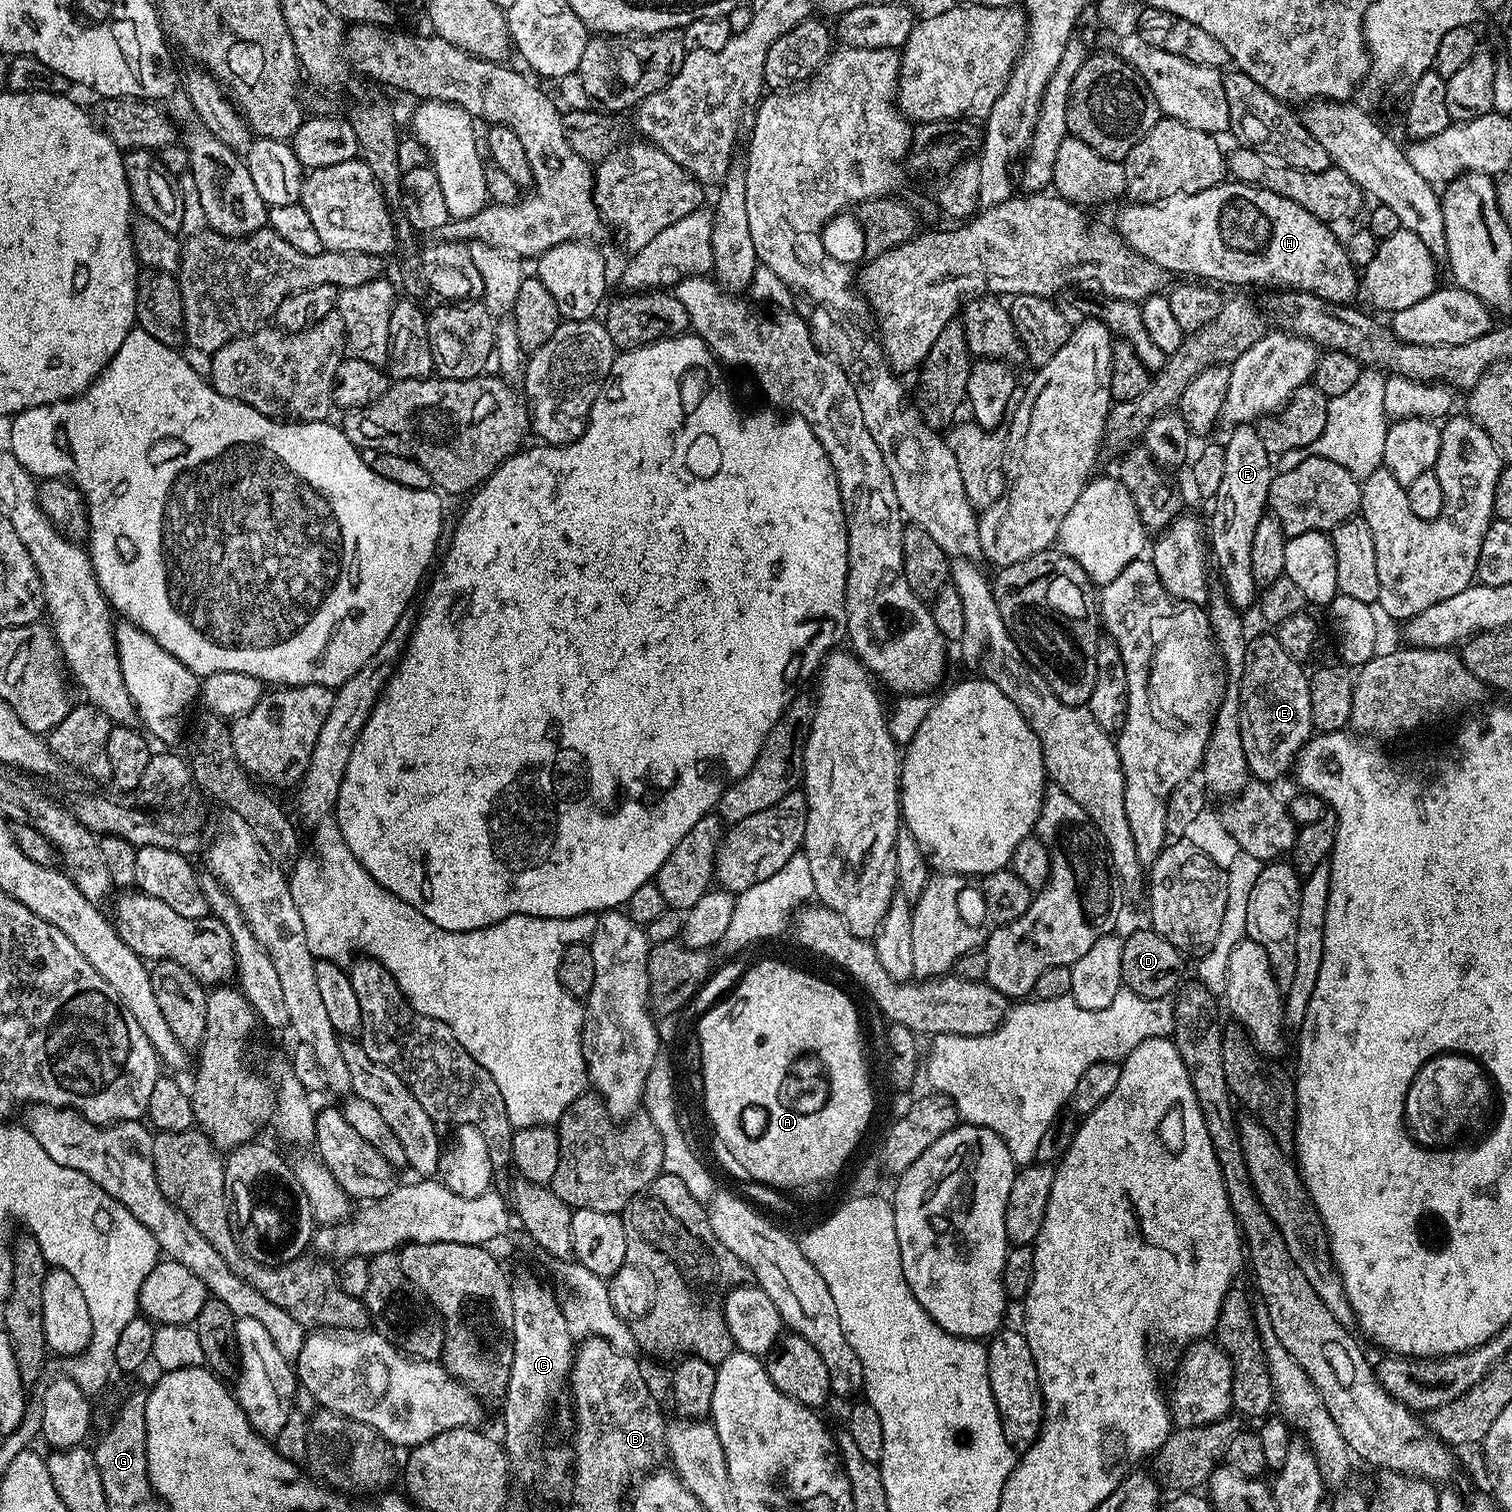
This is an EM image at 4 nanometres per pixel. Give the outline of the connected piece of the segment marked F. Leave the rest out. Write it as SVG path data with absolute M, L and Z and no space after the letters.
M1251 423L1239 424L1233 427L1228 433L1228 440L1223 441L1225 450L1225 461L1223 463L1222 478L1218 482L1218 490L1214 497L1216 505L1212 508L1212 532L1210 528L1210 552L1216 558L1214 566L1220 570L1222 587L1224 594L1230 598L1230 602L1237 610L1245 610L1257 603L1258 589L1254 582L1254 574L1250 571L1250 545L1254 542L1254 534L1258 531L1258 522L1262 522L1262 518L1266 515L1268 508L1268 491L1272 485L1272 477L1274 475L1274 460L1266 450L1266 446L1262 446L1262 438L1260 437L1259 427L1253 426Z

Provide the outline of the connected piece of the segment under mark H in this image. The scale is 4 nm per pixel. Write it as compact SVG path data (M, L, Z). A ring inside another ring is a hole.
M1225 182L1194 194L1162 198L1153 204L1125 205L1114 225L1115 231L1129 248L1163 268L1165 273L1181 272L1181 277L1199 278L1217 285L1276 283L1288 290L1313 293L1331 304L1351 303L1356 292L1359 293L1358 270L1349 258L1347 247L1336 240L1333 229L1296 202L1255 184Z

